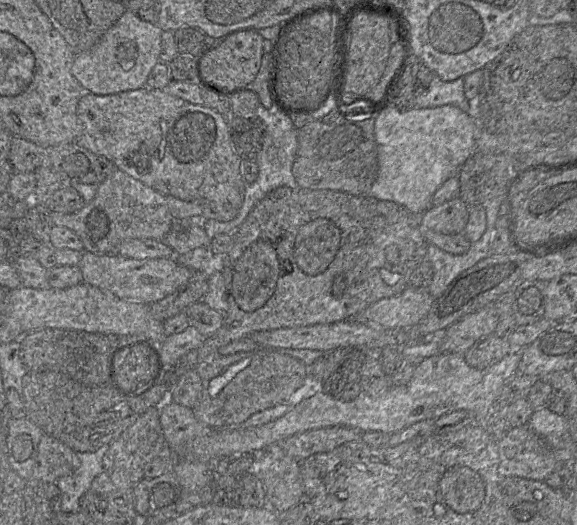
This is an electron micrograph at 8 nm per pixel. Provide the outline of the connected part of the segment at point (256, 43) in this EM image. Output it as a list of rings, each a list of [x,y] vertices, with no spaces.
[[[242,31],[231,36],[217,47],[212,47],[200,60],[200,72],[205,81],[223,89],[247,87],[256,78],[264,54],[264,38],[256,31]]]

